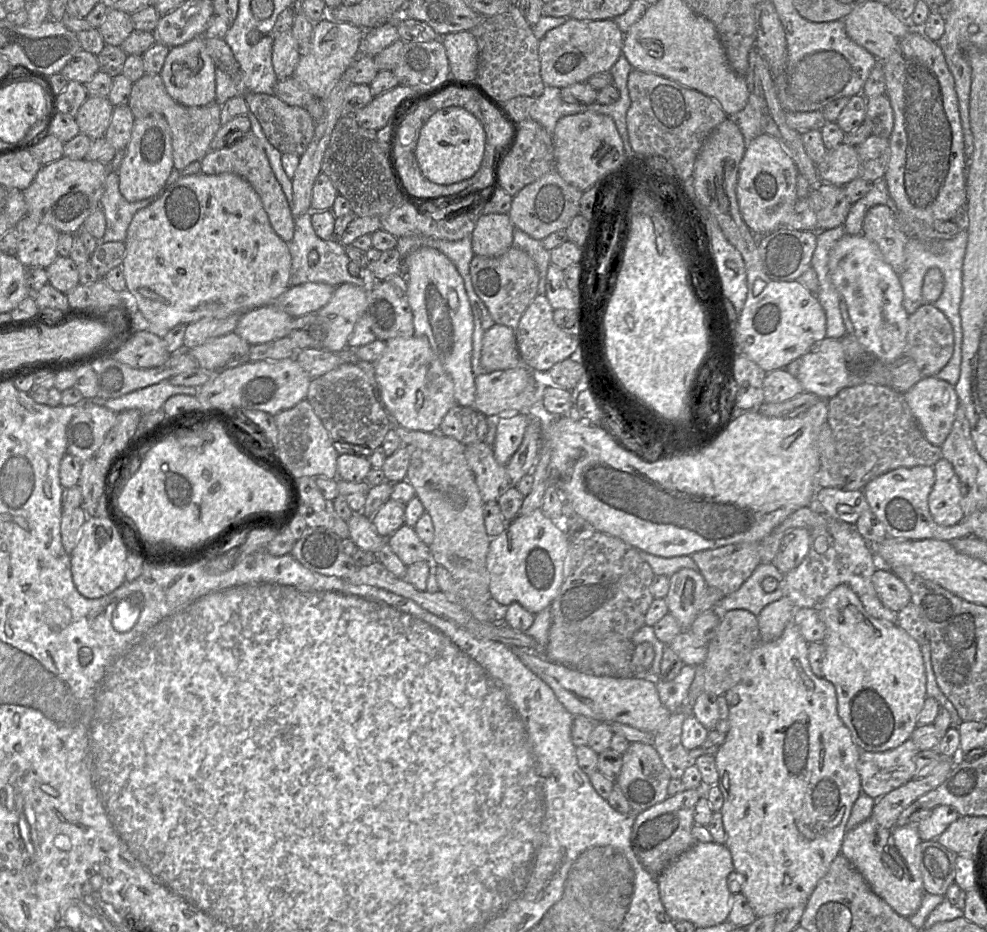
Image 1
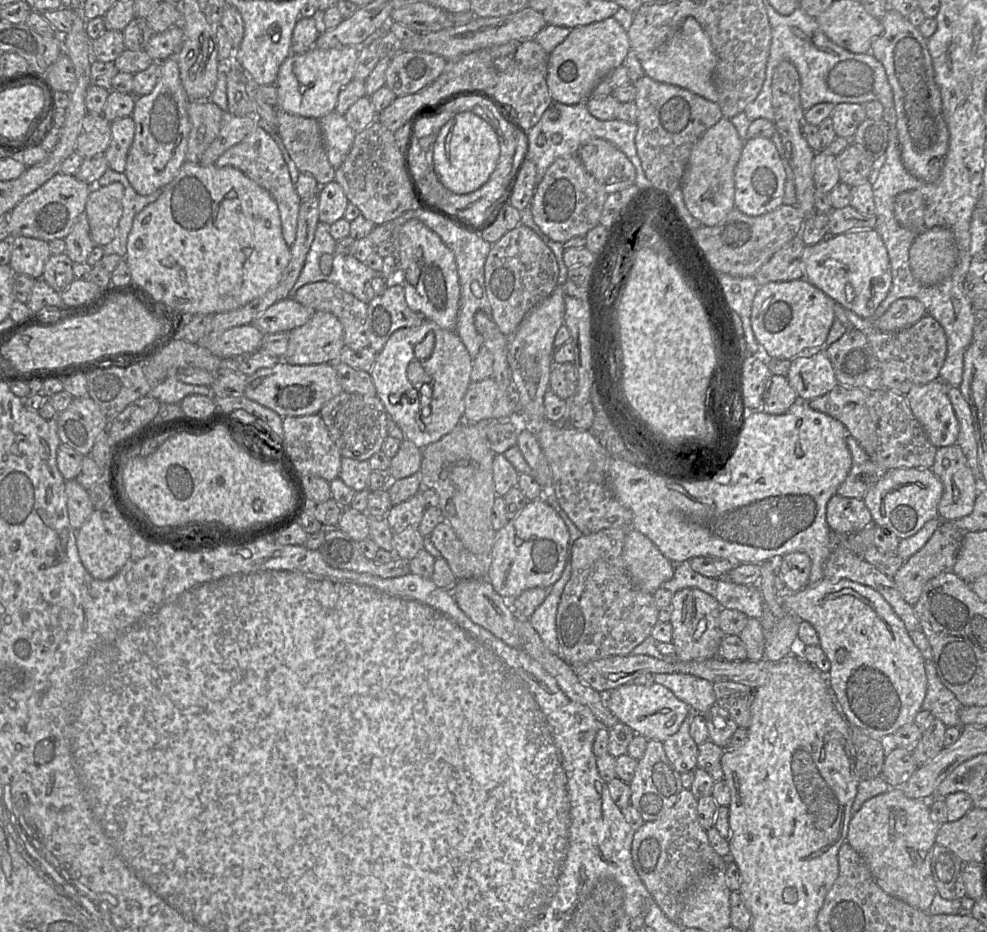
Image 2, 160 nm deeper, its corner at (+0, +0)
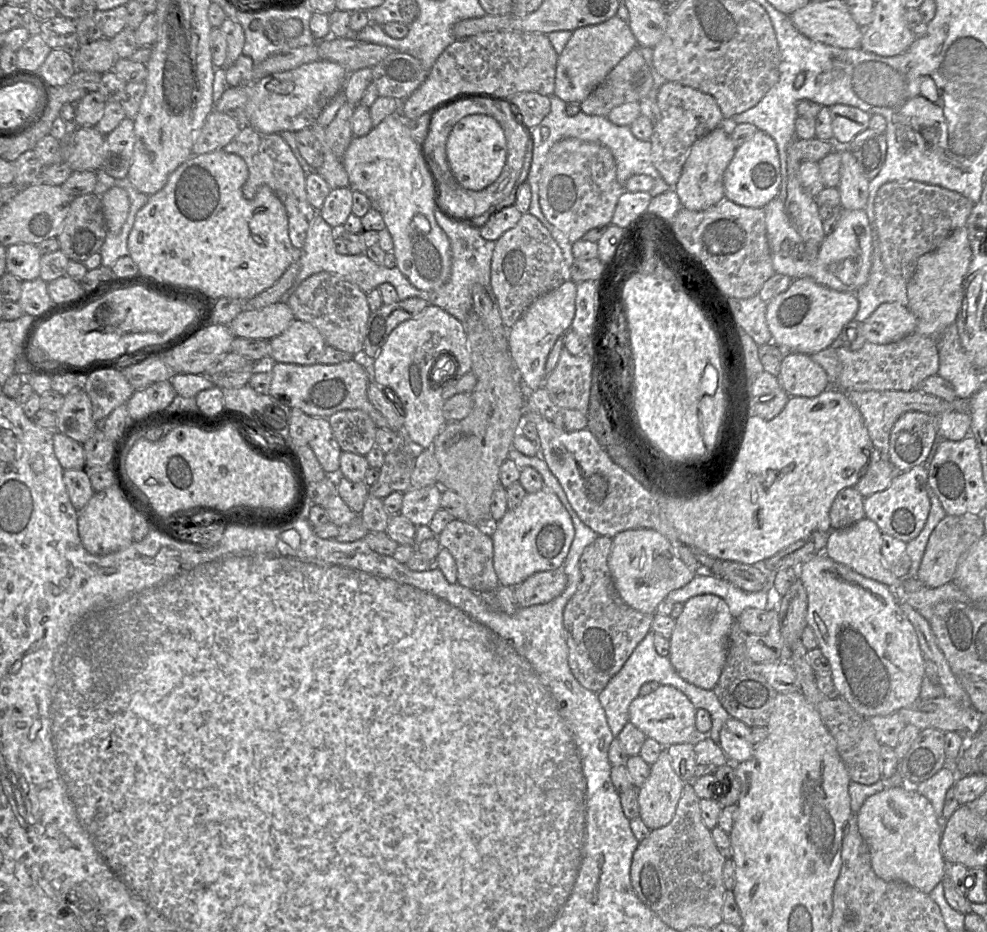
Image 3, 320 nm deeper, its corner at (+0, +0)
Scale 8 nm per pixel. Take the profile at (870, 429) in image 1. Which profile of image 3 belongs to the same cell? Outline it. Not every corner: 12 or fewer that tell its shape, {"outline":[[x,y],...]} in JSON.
{"outline":[[903,413],[891,428],[889,461],[898,472],[925,463],[936,418]]}

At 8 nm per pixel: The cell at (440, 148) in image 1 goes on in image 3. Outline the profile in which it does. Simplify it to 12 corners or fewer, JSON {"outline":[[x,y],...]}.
{"outline":[[486,114],[463,117],[446,155],[457,182],[483,190],[500,176],[507,141]]}

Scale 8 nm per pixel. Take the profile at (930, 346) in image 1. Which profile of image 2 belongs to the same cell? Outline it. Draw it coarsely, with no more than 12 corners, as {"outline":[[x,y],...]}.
{"outline":[[926,314],[863,332],[883,388],[906,395],[940,379],[943,327]]}

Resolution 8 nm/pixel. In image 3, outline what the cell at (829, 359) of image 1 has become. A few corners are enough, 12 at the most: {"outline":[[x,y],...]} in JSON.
{"outline":[[786,352],[777,376],[789,396],[832,387],[827,372],[801,352]]}

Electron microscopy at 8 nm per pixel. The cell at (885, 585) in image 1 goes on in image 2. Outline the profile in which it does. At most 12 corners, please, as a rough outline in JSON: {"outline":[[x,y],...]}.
{"outline":[[943,520],[892,578],[916,605],[929,580],[953,572],[963,537]]}

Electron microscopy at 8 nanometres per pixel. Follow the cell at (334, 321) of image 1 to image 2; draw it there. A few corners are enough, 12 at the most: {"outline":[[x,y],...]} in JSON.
{"outline":[[315,312],[289,332],[281,360],[334,363],[344,347],[339,319]]}

